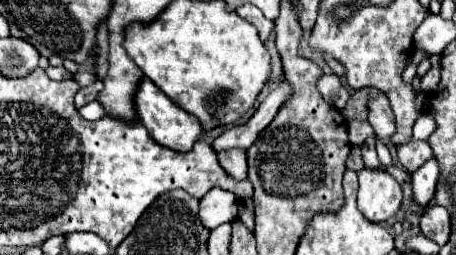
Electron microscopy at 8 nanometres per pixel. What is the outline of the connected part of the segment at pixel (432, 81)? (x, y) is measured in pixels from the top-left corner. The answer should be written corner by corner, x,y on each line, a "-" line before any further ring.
432,54
430,56
430,64
432,68
426,72
426,76
422,76
422,90
430,92
432,88
436,88
440,84
440,54

